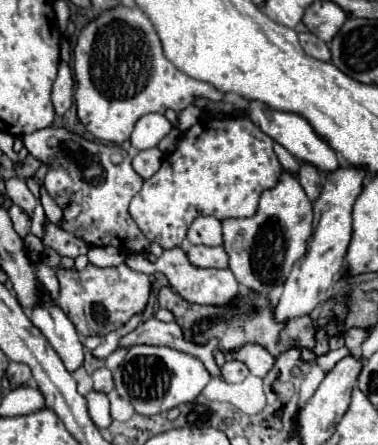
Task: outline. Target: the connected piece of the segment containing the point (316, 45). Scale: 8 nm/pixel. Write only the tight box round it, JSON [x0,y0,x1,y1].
[298,32,330,62]

